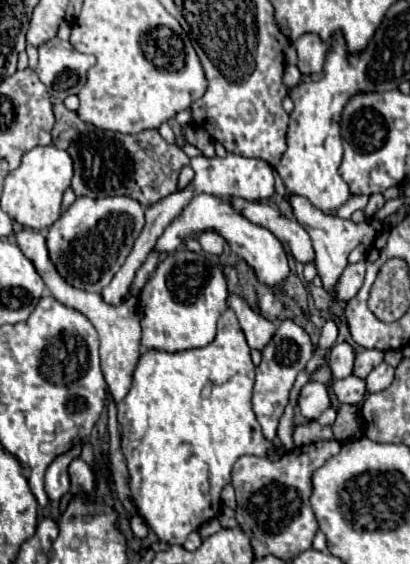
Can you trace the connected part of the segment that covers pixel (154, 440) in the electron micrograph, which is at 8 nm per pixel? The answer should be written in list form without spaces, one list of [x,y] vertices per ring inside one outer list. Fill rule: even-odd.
[[[230,308],[220,316],[218,334],[208,346],[182,352],[148,350],[140,356],[132,388],[118,404],[118,422],[132,500],[138,514],[160,540],[168,544],[184,544],[192,530],[198,530],[204,522],[218,516],[220,492],[230,484],[234,462],[244,454],[266,456],[266,450],[272,448],[272,442],[262,436],[260,424],[252,412],[252,386],[254,364],[244,334],[240,334],[236,314]]]

